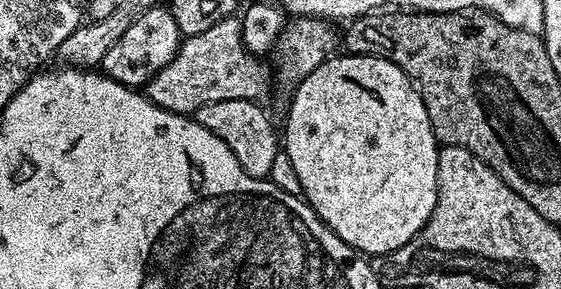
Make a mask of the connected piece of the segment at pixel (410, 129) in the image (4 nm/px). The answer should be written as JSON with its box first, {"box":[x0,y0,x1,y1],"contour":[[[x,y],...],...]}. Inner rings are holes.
{"box":[282,55,440,258],"contour":[[[333,55],[311,72],[304,80],[296,85],[291,93],[292,105],[288,108],[288,121],[282,124],[282,151],[290,158],[290,163],[294,165],[294,170],[298,173],[298,182],[303,199],[316,211],[319,218],[327,228],[342,242],[346,242],[350,247],[356,249],[357,253],[368,258],[379,258],[387,252],[398,250],[398,246],[406,246],[418,230],[430,218],[430,214],[436,205],[436,195],[438,194],[438,158],[440,148],[434,130],[430,126],[430,118],[426,114],[426,106],[422,102],[420,93],[416,90],[416,85],[409,80],[406,73],[394,62],[384,60],[381,56],[344,56]]]}

